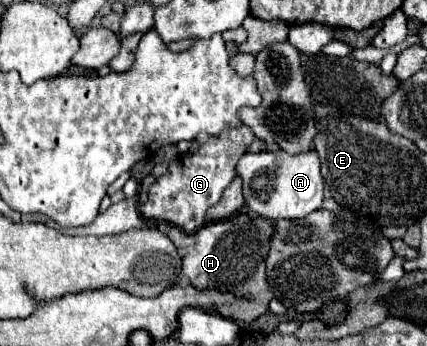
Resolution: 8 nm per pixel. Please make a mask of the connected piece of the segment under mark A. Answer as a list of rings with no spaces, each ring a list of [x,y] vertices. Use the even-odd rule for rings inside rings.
[[[285,151],[273,153],[245,153],[239,159],[237,173],[243,179],[243,195],[253,213],[265,219],[297,219],[307,217],[323,203],[323,177],[319,171],[317,151],[289,155]]]

